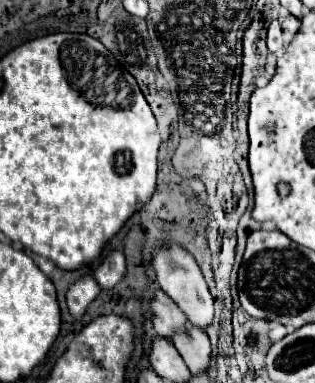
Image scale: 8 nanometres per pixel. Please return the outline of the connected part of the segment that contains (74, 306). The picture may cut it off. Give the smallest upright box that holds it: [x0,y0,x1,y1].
[67,276,101,318]

